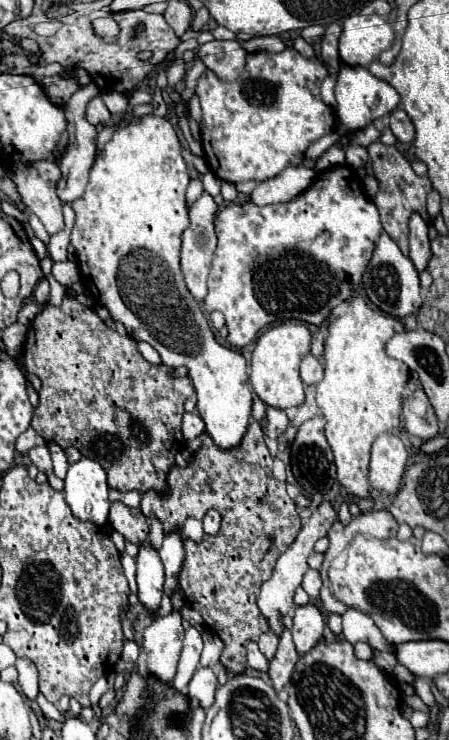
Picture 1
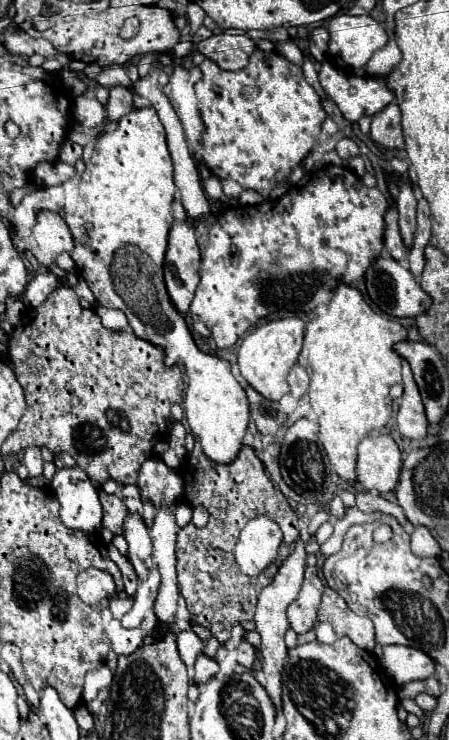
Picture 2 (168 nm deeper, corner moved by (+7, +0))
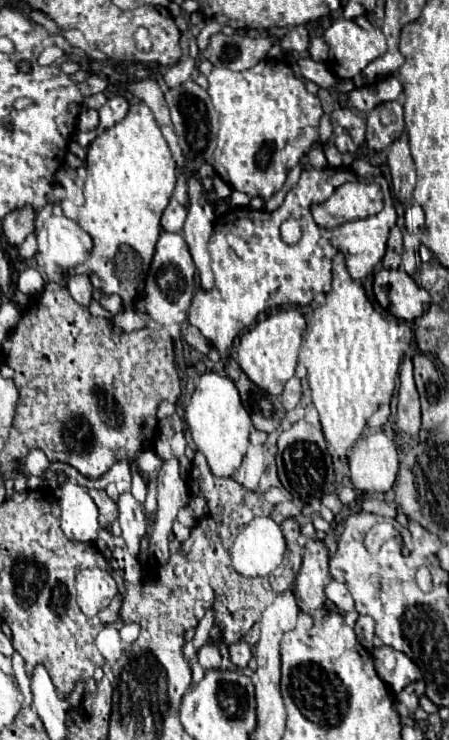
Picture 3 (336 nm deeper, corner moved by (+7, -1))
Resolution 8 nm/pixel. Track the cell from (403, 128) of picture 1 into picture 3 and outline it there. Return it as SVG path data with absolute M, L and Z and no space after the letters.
M389 101L377 105L371 113L367 113L367 133L365 141L369 149L383 151L387 149L397 137L401 137L405 129L403 123L403 107L399 101Z

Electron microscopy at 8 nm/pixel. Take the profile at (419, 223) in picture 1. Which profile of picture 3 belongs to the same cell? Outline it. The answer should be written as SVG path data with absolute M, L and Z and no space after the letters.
M403 133L387 153L391 181L393 181L393 193L399 201L407 201L413 195L415 189L415 165L409 151L409 139L407 133Z

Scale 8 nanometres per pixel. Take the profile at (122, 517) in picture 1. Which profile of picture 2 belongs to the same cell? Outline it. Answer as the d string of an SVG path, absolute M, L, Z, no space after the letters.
M101 492L101 502L103 502L103 526L109 528L113 534L123 534L123 522L125 516L129 516L125 502L117 496L109 496L103 492Z

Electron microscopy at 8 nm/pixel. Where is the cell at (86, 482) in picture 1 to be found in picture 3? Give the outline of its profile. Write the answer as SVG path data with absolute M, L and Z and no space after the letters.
M67 479L55 489L55 495L61 503L61 529L65 537L69 537L71 541L95 543L95 539L99 537L99 511L87 489L77 481Z

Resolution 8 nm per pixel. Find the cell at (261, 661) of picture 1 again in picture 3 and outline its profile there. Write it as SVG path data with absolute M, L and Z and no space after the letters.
M235 641L229 645L229 659L237 667L247 667L247 661L251 659L251 647L245 641Z

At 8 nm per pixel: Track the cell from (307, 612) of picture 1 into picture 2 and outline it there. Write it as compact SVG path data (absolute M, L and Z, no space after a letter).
M309 556L303 586L297 598L287 608L288 621L295 634L305 634L315 628L323 588L323 582L315 576L315 558Z

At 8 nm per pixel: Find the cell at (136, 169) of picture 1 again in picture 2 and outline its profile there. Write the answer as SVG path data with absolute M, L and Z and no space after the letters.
M135 108L123 116L117 130L99 138L85 174L65 206L65 224L73 236L73 252L69 254L101 306L121 310L137 338L177 352L189 378L183 394L187 424L199 438L205 454L215 462L227 464L243 444L249 402L231 372L231 362L199 348L185 316L173 308L165 288L163 262L177 186L173 182L165 128L157 112L153 108Z

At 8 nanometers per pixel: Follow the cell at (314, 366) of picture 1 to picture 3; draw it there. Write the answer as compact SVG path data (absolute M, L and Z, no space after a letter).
M293 377L293 379L289 379L285 383L285 389L281 393L281 399L283 399L283 407L287 411L291 411L299 403L299 399L301 399L301 381L297 377Z

